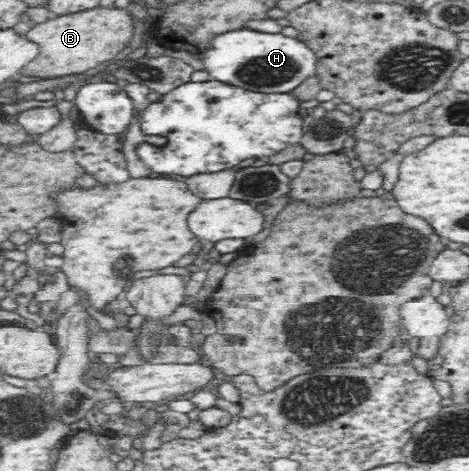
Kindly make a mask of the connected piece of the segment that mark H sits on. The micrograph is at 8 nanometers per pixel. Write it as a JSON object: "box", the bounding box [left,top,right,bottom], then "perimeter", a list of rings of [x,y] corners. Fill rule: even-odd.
{"box":[199,28,316,94],"perimeter":[[[243,28],[216,35],[212,40],[209,48],[199,57],[213,80],[269,94],[293,90],[307,78],[316,75],[316,54],[298,38]]]}

